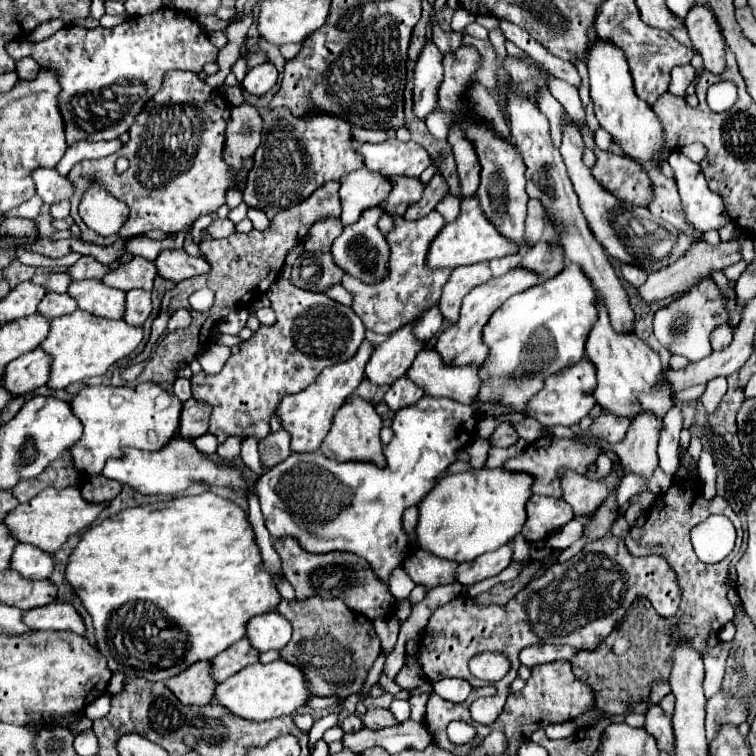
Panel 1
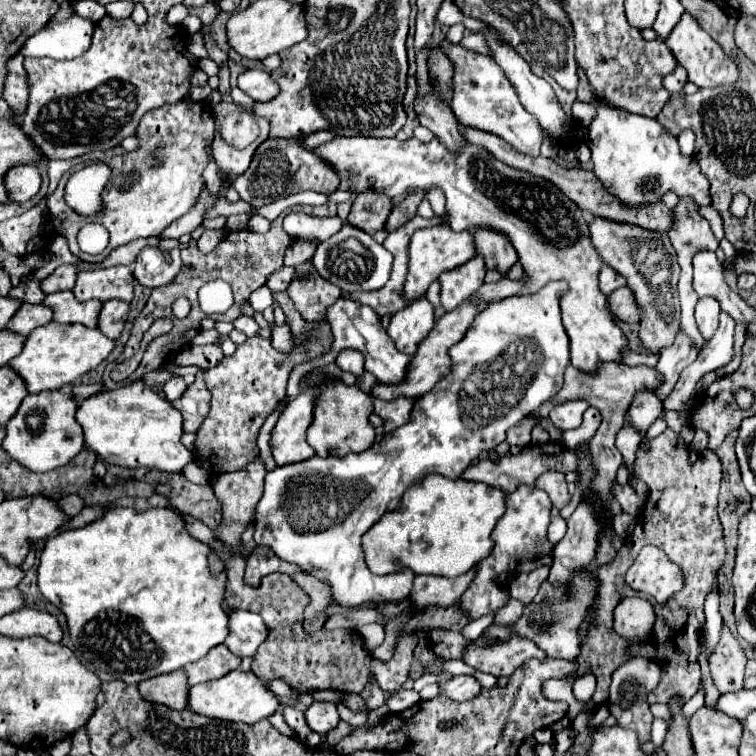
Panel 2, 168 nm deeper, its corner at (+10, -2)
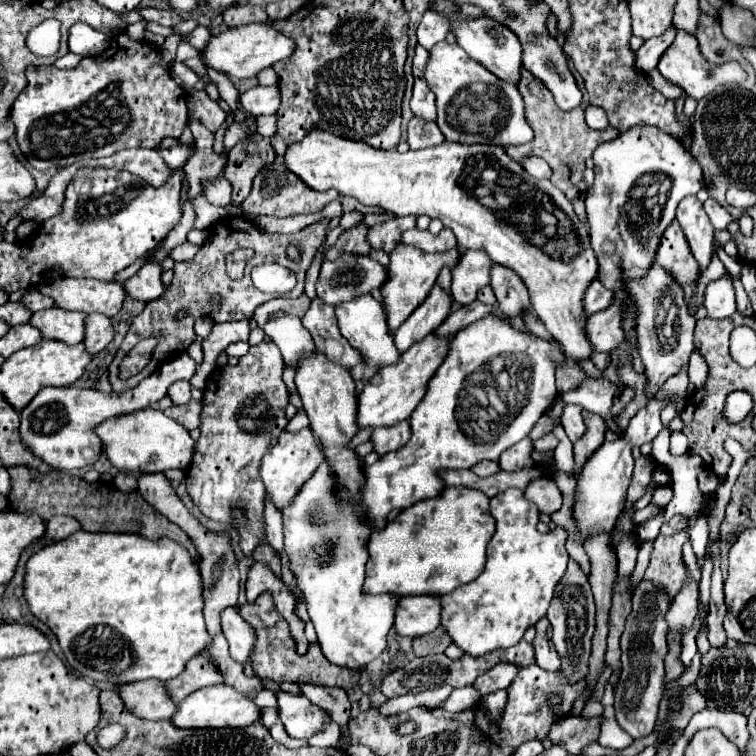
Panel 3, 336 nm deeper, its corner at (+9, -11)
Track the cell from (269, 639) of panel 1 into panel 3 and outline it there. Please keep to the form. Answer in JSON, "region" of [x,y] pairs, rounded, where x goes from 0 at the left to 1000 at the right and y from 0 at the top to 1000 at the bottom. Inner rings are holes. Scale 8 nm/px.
{"region":[[[312,804],[294,810],[294,836],[304,852],[304,868],[317,878],[328,878],[336,857],[336,831],[320,820]]]}

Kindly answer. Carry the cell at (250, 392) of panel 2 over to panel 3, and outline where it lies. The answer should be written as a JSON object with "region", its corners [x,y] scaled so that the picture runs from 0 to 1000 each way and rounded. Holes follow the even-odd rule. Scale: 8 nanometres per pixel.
{"region":[[[347,451],[331,459],[312,484],[291,484],[272,503],[272,529],[267,540],[265,579],[257,593],[251,622],[246,624],[246,646],[251,659],[265,675],[291,690],[307,690],[304,672],[320,669],[328,693],[317,698],[317,722],[325,735],[333,733],[339,720],[349,714],[347,659],[349,640],[341,619],[347,603],[365,587],[370,571],[381,563],[376,540],[381,534],[381,516],[373,501],[376,481],[366,458]]]}

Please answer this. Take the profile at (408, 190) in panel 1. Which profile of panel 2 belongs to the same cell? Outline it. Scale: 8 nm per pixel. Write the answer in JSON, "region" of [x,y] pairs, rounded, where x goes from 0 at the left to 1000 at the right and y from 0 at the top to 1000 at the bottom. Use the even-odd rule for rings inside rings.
{"region":[[[483,253],[483,258],[472,258],[459,295],[493,311],[509,300],[509,290],[515,287],[517,263],[512,258],[493,258],[493,253]]]}

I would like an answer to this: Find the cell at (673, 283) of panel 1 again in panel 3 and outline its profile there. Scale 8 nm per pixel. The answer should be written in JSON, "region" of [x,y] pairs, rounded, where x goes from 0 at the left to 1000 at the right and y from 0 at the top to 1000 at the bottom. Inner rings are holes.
{"region":[[[810,399],[807,407],[788,413],[775,426],[775,442],[788,466],[810,466],[825,450],[825,423],[828,407],[817,399]]]}

